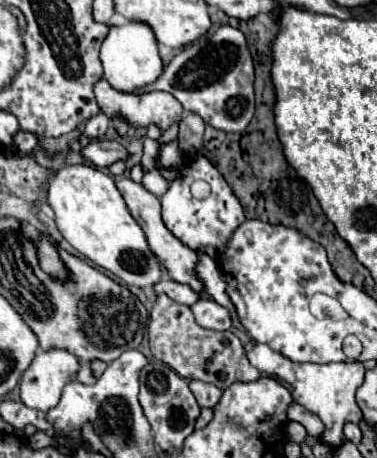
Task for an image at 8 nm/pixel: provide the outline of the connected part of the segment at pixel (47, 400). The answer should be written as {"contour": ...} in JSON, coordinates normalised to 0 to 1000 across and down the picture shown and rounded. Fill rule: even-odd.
{"contour":[[[167,762],[103,771],[56,828],[56,880],[125,902],[162,876],[167,845],[199,828],[210,788]]]}

